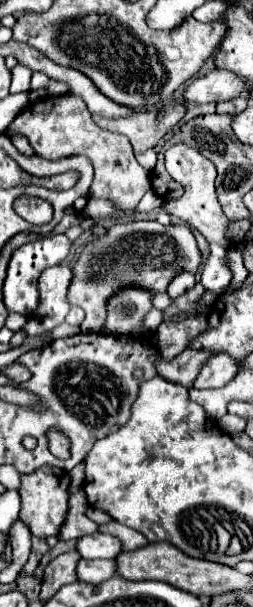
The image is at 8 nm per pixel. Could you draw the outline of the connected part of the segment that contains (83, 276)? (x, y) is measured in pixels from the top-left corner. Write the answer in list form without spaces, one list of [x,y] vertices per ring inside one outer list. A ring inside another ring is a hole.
[[[146,220],[146,222],[126,222],[126,224],[112,226],[104,238],[98,238],[94,242],[94,246],[88,244],[82,250],[78,262],[74,264],[74,280],[72,280],[72,286],[68,292],[68,300],[74,306],[82,306],[82,310],[86,312],[86,320],[82,322],[80,330],[82,332],[100,332],[100,328],[104,326],[104,320],[106,320],[106,300],[114,292],[114,288],[118,292],[122,284],[124,286],[136,284],[136,286],[142,286],[142,288],[148,288],[154,292],[166,292],[170,280],[174,280],[174,276],[178,276],[178,272],[196,274],[200,264],[202,264],[202,254],[196,246],[192,230],[186,224],[162,226],[156,220]]]

